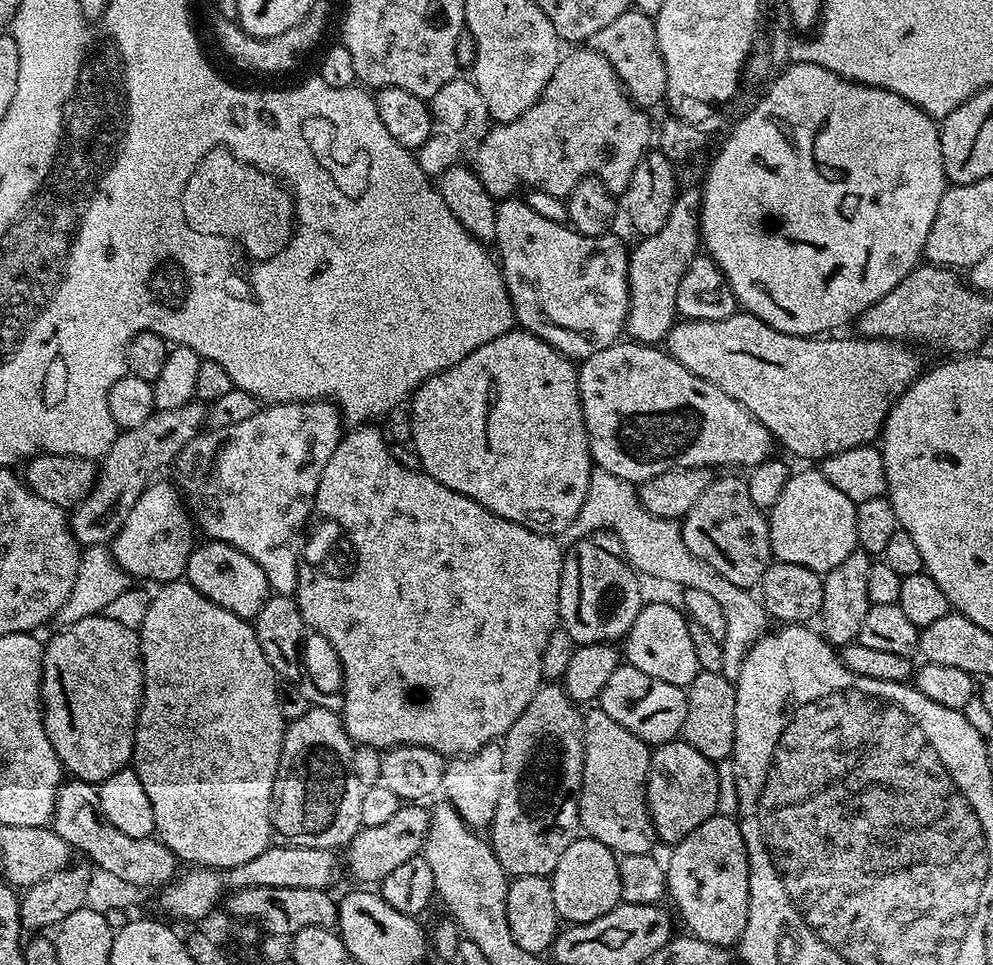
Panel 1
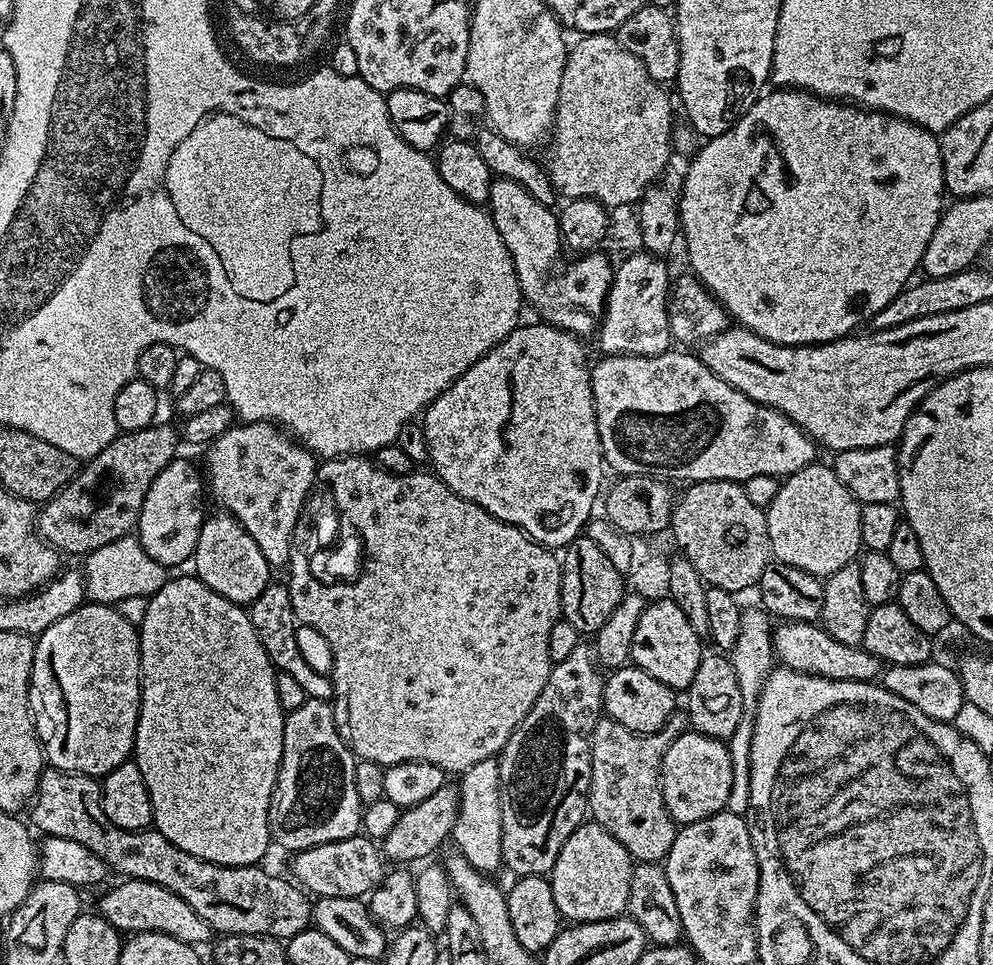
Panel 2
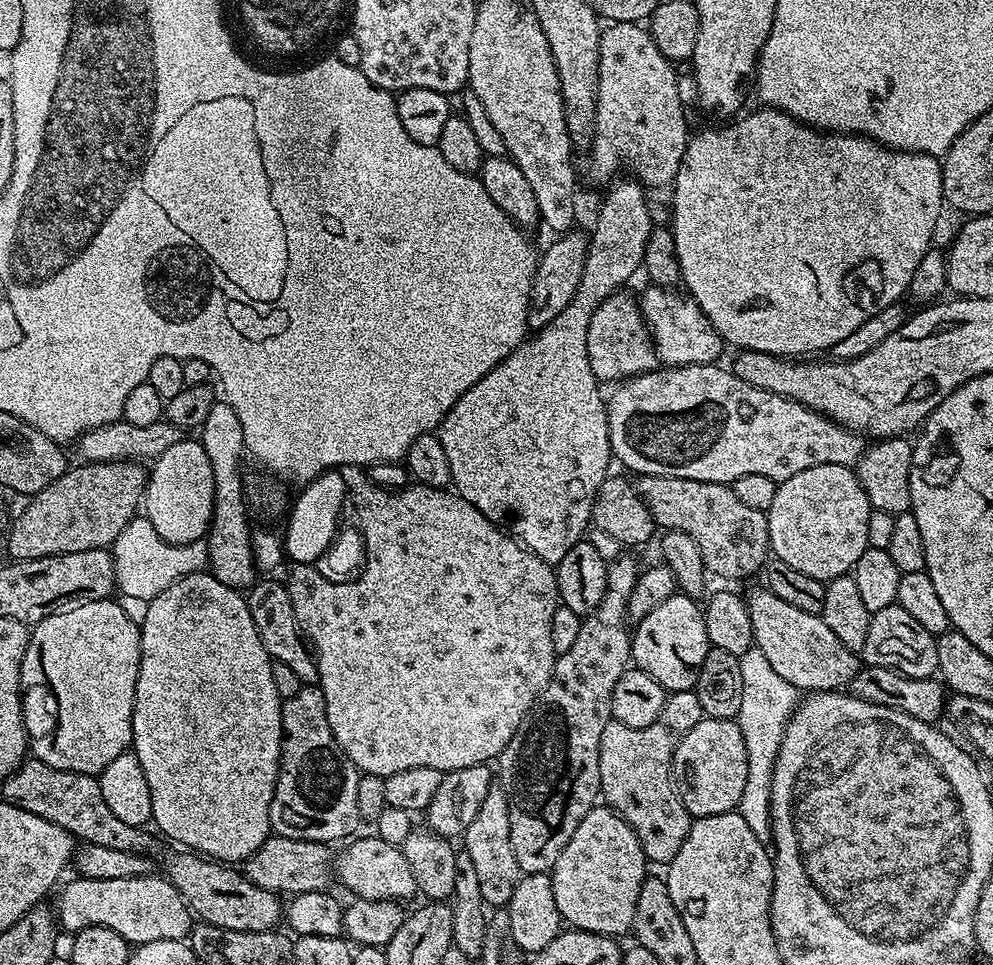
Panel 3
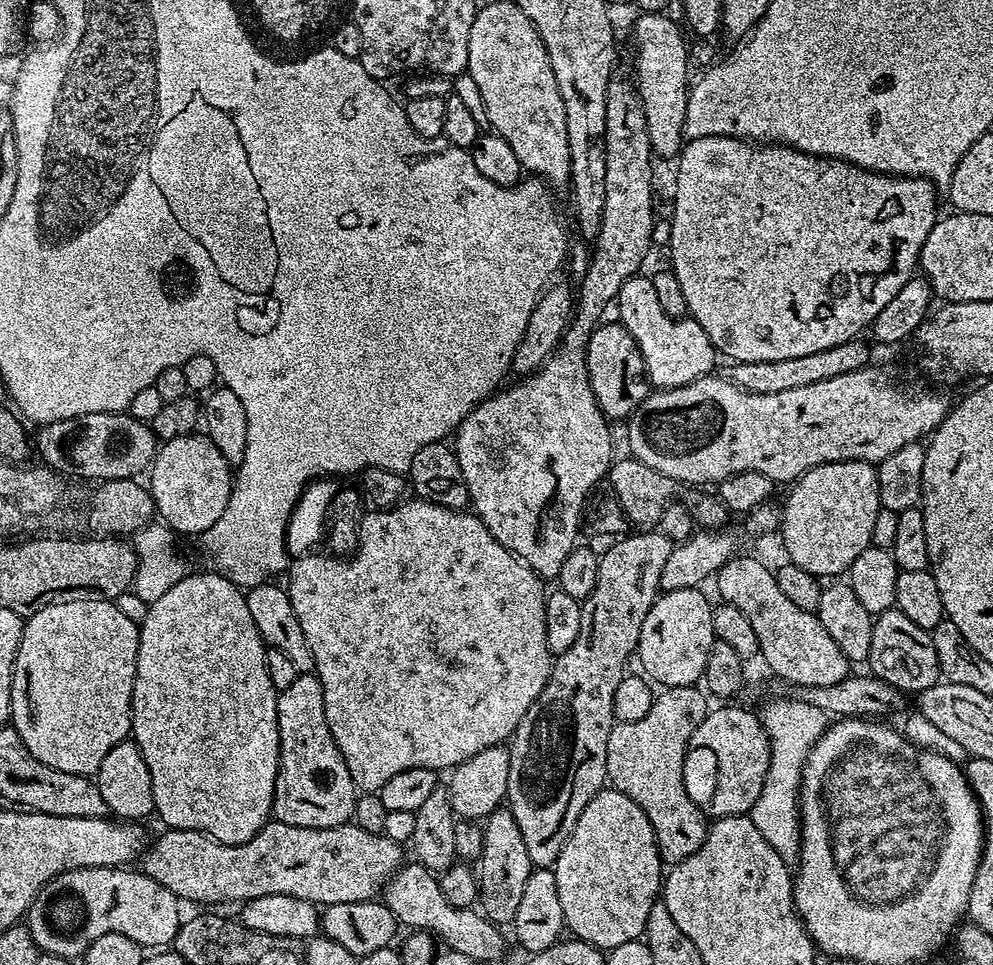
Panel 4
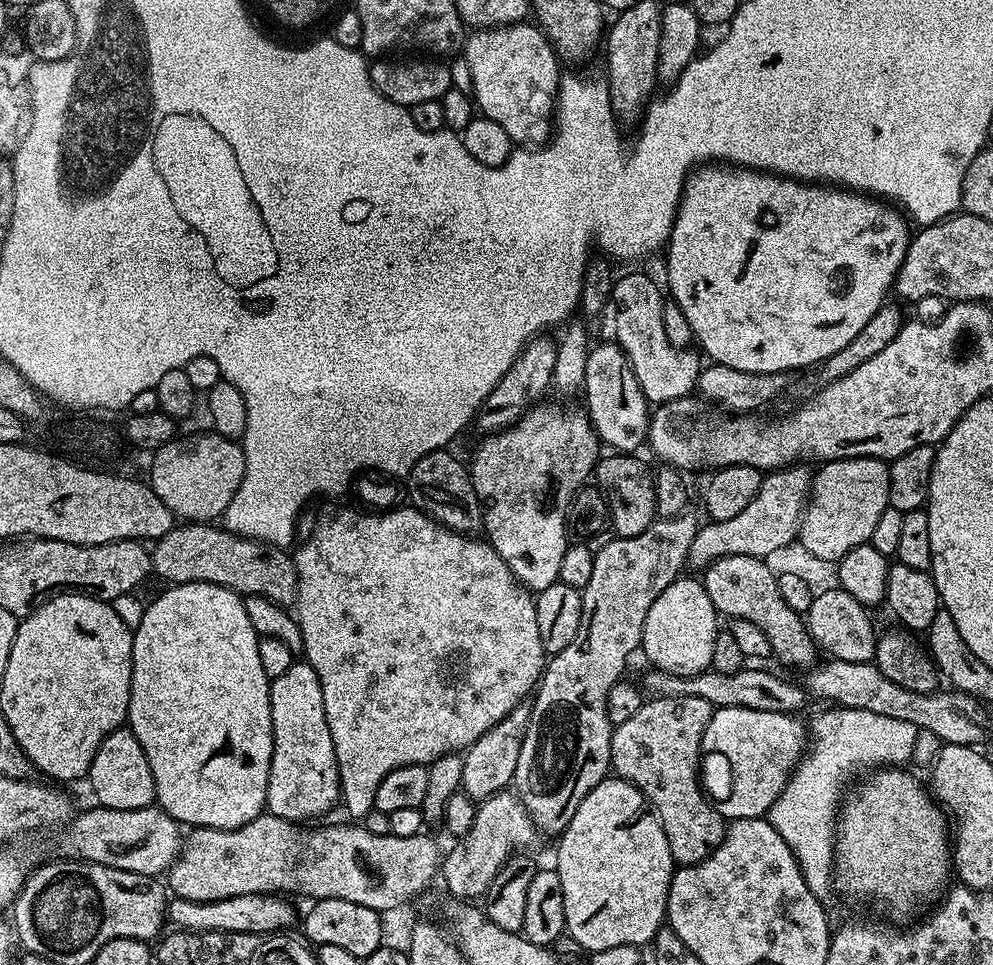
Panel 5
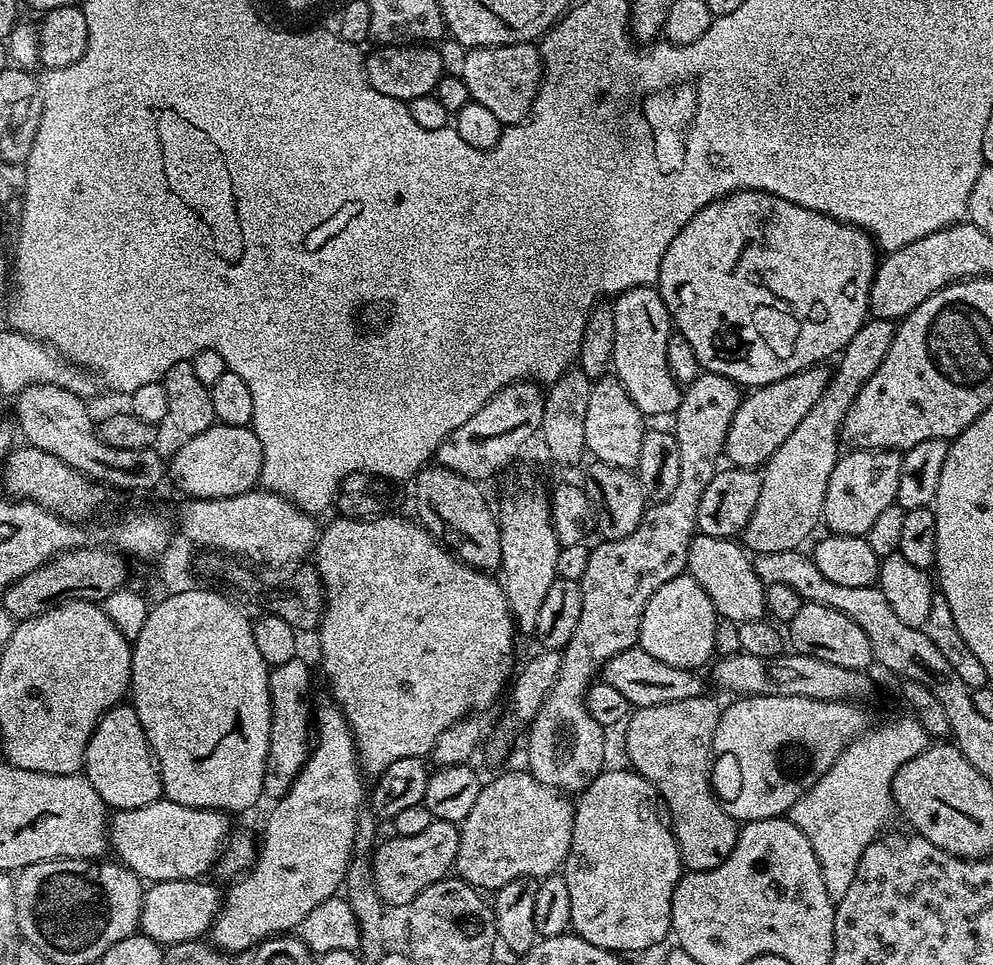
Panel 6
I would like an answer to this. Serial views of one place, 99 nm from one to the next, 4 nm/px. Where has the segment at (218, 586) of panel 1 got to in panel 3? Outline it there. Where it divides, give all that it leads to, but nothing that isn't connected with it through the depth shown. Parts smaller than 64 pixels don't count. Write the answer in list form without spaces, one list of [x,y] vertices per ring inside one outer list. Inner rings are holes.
[[[218,402],[210,406],[206,422],[198,429],[198,439],[214,470],[214,510],[206,537],[207,567],[212,576],[218,578],[218,582],[237,590],[247,590],[257,583],[258,569],[256,555],[252,549],[254,528],[248,525],[248,508],[244,505],[244,480],[240,477],[240,463],[246,460],[242,418],[234,414],[227,402]]]

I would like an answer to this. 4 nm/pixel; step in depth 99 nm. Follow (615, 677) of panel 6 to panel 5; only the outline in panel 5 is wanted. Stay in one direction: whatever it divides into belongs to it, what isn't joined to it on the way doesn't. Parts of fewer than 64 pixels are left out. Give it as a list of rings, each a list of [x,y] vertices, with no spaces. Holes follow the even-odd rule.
[[[745,666],[739,668],[734,674],[722,674],[709,670],[699,672],[696,676],[679,676],[663,672],[661,668],[652,668],[641,680],[638,680],[638,684],[645,697],[706,698],[706,702],[710,702],[713,709],[745,708],[796,714],[799,713],[799,708],[810,700],[810,693],[803,683],[794,684],[790,680],[783,680],[782,677],[767,672],[764,666]]]

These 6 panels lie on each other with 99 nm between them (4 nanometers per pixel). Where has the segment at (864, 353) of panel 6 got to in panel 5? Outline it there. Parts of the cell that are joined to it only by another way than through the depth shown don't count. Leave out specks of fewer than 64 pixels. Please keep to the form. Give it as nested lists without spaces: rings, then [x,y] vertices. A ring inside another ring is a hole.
[[[789,466],[769,471],[758,494],[750,498],[750,506],[744,507],[736,517],[726,518],[726,522],[701,523],[690,546],[687,567],[703,570],[718,558],[727,556],[772,558],[768,556],[782,551],[791,540],[793,543],[800,535],[800,520],[804,517],[804,505],[812,490],[813,473],[804,468],[807,467]]]

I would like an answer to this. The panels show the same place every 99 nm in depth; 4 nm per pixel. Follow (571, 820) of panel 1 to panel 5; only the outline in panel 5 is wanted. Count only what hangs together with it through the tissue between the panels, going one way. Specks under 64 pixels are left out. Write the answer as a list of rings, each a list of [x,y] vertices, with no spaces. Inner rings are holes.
[[[690,514],[657,518],[642,534],[634,538],[612,538],[609,544],[595,549],[594,571],[590,573],[590,582],[582,589],[582,623],[578,625],[578,634],[574,634],[574,642],[570,642],[566,650],[545,663],[544,675],[531,701],[530,726],[526,726],[526,738],[522,738],[522,750],[518,753],[514,791],[541,833],[559,837],[566,826],[570,826],[570,818],[574,818],[582,798],[609,775],[614,727],[606,714],[610,686],[622,679],[628,659],[635,652],[637,655],[644,638],[646,614],[650,606],[654,606],[654,598],[658,598],[666,586],[681,579],[683,572],[680,571],[685,571],[697,527],[698,520]]]

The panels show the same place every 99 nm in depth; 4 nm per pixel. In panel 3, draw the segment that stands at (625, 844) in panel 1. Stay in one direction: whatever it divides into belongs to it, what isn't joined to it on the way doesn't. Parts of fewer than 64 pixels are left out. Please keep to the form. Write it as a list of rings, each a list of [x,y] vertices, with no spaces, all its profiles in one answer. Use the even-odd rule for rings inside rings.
[[[695,691],[673,692],[662,706],[662,714],[650,726],[635,728],[617,720],[609,720],[606,730],[602,730],[602,742],[598,750],[598,774],[600,775],[600,796],[603,803],[616,812],[632,827],[642,846],[645,858],[653,865],[671,864],[674,854],[678,854],[686,834],[690,834],[693,817],[686,810],[678,795],[678,785],[672,775],[672,759],[676,747],[689,730],[705,719],[702,702],[698,702]]]

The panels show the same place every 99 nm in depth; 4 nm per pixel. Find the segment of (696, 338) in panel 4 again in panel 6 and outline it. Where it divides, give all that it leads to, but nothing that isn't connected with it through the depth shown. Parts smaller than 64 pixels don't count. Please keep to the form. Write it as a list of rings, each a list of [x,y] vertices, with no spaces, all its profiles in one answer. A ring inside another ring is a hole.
[[[652,286],[631,288],[621,292],[610,305],[614,316],[611,371],[620,379],[622,386],[626,386],[630,402],[638,406],[643,416],[671,417],[680,405],[682,388],[670,374],[670,366],[666,362],[666,342],[674,325],[659,291]]]

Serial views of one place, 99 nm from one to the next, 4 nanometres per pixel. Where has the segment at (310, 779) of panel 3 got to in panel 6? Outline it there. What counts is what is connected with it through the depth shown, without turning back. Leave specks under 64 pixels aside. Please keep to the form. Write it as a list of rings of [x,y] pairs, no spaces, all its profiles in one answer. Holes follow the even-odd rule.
[[[303,658],[282,662],[282,666],[273,668],[268,673],[272,725],[264,771],[264,796],[270,798],[269,801],[275,802],[287,794],[294,778],[308,761],[310,737],[314,732],[314,708],[313,705],[308,705],[308,691],[311,688],[312,672]]]

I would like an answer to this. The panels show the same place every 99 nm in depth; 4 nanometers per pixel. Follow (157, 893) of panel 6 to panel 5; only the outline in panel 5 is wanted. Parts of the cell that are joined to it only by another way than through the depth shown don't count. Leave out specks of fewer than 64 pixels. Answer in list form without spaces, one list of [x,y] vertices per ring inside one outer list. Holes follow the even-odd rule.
[[[238,894],[238,898],[222,898],[218,902],[192,902],[173,899],[167,905],[167,923],[173,929],[185,932],[254,932],[257,934],[284,934],[297,927],[298,912],[291,899],[280,894]]]

